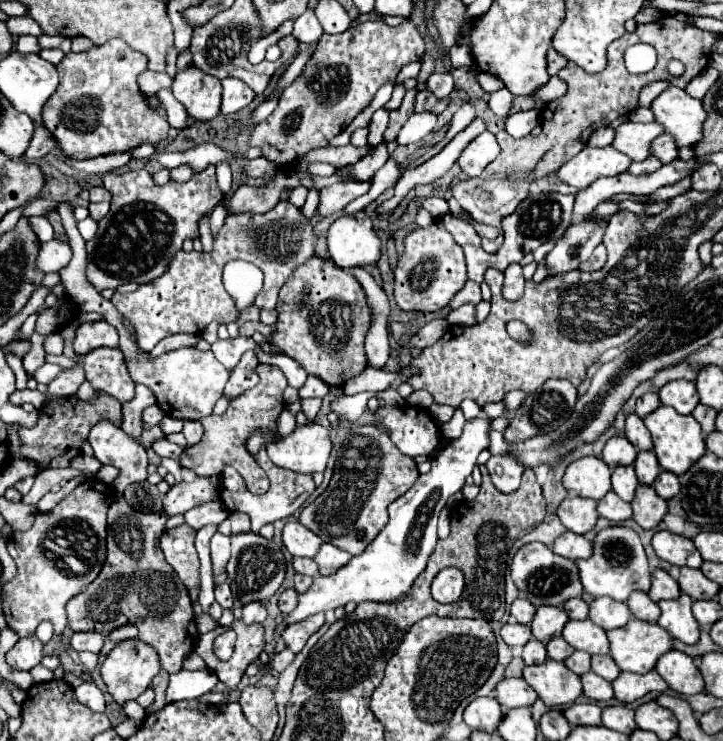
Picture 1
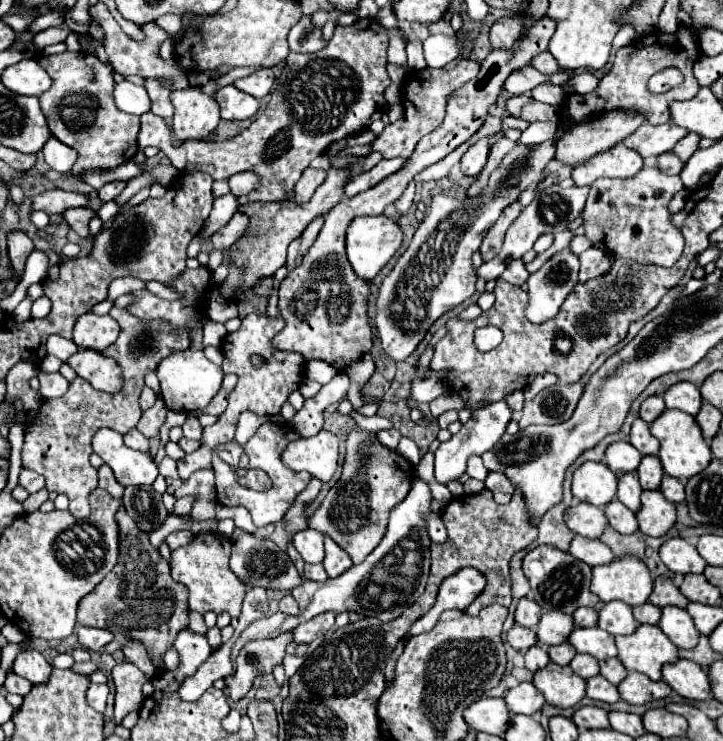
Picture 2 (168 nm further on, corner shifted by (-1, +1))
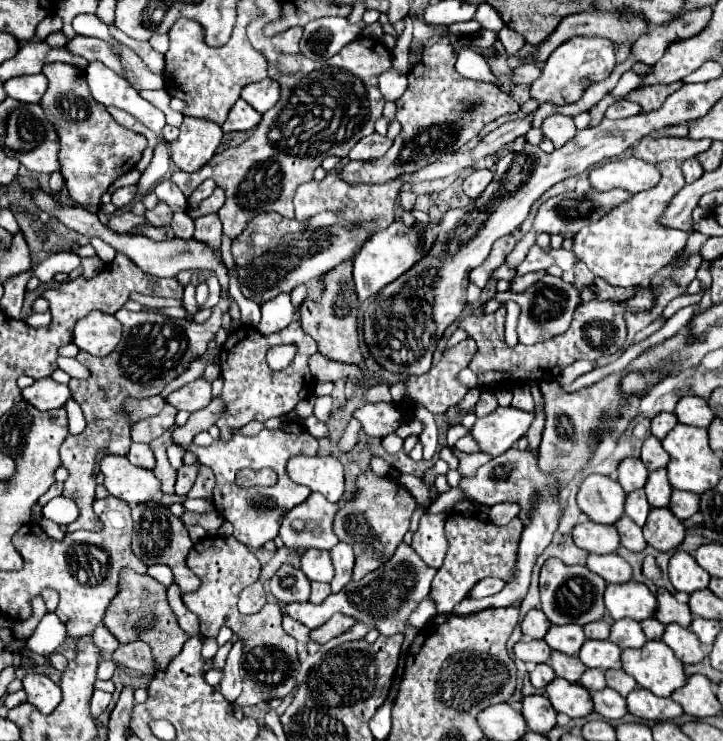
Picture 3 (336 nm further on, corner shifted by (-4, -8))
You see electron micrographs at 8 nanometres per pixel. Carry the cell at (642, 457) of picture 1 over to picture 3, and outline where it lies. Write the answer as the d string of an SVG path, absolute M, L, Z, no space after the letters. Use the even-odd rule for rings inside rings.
M657 470L649 474L647 484L645 484L645 494L653 508L667 508L671 500L671 492L673 488L667 480L667 470Z

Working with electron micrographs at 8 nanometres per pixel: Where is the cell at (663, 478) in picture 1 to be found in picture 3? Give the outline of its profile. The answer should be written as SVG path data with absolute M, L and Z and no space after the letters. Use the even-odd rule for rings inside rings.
M673 490L669 510L671 510L679 520L687 520L687 518L691 518L695 512L699 512L699 496L697 496L697 494L683 494L681 490Z

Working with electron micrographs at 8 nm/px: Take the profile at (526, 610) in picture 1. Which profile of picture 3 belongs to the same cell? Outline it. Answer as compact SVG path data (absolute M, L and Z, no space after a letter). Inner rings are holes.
M529 610L521 622L525 638L545 638L547 630L551 628L549 618L541 610Z

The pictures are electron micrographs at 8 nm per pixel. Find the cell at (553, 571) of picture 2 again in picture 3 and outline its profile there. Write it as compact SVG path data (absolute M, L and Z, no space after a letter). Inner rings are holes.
M555 558L547 560L541 568L539 578L541 588L541 610L553 624L579 624L585 626L589 622L601 620L605 614L603 604L603 592L607 588L607 582L599 578L599 574L587 570L587 566L567 566ZM571 580L573 580L573 592L571 592Z

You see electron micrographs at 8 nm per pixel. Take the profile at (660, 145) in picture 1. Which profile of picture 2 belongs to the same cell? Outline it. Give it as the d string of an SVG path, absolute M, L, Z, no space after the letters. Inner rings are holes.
M688 133L686 137L682 137L682 139L674 145L672 153L676 153L682 161L688 161L688 157L698 149L698 139L700 139L700 137L696 137L696 133Z

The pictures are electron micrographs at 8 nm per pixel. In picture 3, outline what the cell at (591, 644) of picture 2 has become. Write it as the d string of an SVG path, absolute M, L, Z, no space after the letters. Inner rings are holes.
M587 640L579 650L579 658L587 668L621 668L621 648L609 640Z

